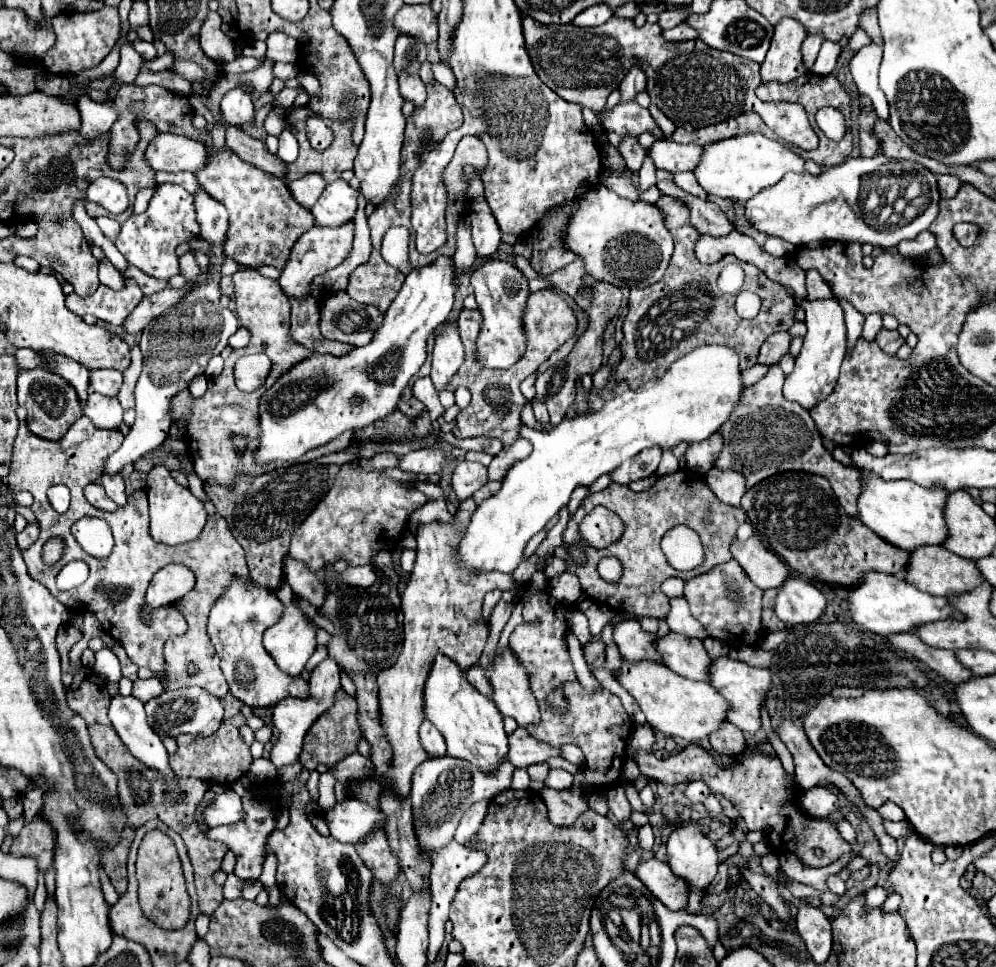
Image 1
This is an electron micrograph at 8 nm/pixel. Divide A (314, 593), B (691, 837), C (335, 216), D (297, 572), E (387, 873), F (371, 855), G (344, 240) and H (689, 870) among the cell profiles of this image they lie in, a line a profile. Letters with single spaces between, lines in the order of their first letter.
A D
B H
C
E F
G

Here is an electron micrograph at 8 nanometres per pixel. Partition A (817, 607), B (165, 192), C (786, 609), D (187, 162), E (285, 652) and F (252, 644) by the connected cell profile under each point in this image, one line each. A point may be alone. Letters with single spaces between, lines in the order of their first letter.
A C
B
D
E
F

